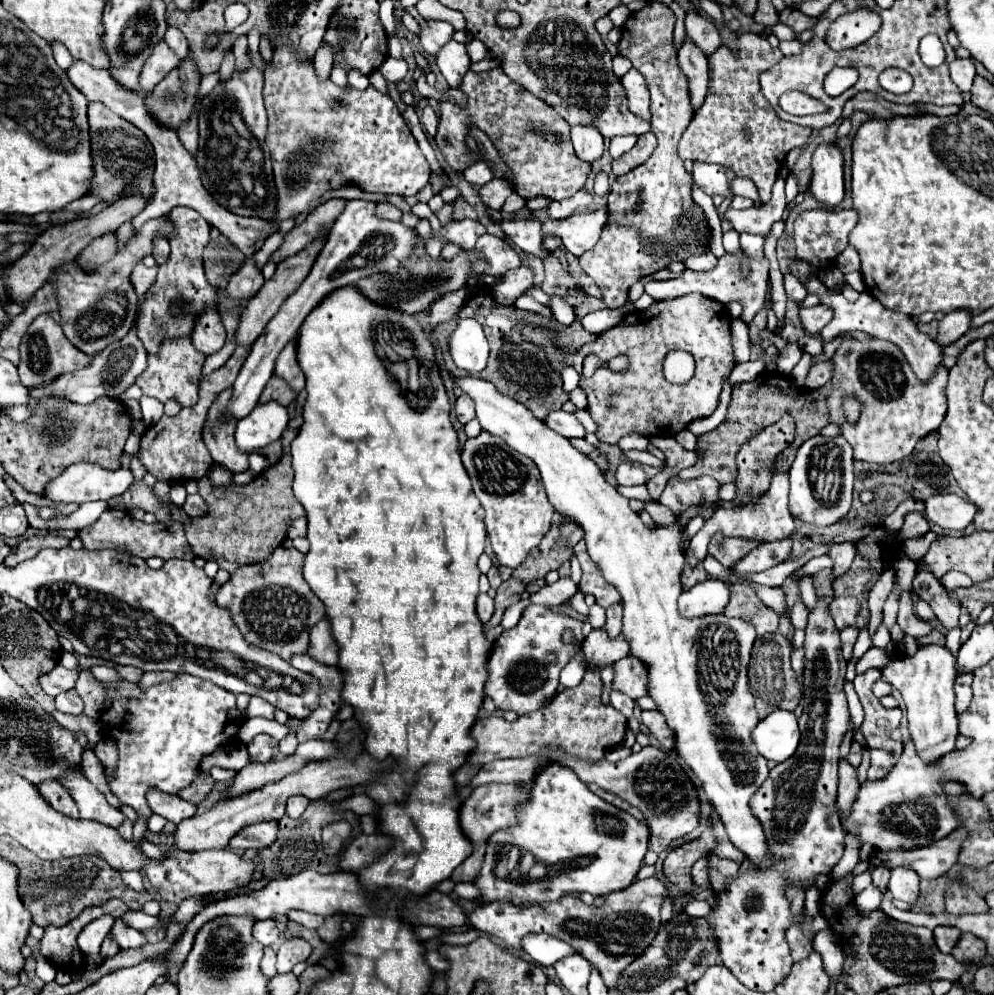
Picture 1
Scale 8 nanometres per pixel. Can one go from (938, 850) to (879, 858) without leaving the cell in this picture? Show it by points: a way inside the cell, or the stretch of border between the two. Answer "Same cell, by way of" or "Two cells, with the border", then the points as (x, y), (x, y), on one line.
Same cell, by way of (908, 856)

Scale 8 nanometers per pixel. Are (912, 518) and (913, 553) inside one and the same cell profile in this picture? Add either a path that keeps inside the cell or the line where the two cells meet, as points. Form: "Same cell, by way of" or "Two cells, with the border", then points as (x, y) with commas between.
Two cells, with the border (904, 540), (914, 538), (918, 539), (922, 536), (925, 536), (925, 534), (928, 533), (930, 530), (934, 529)

